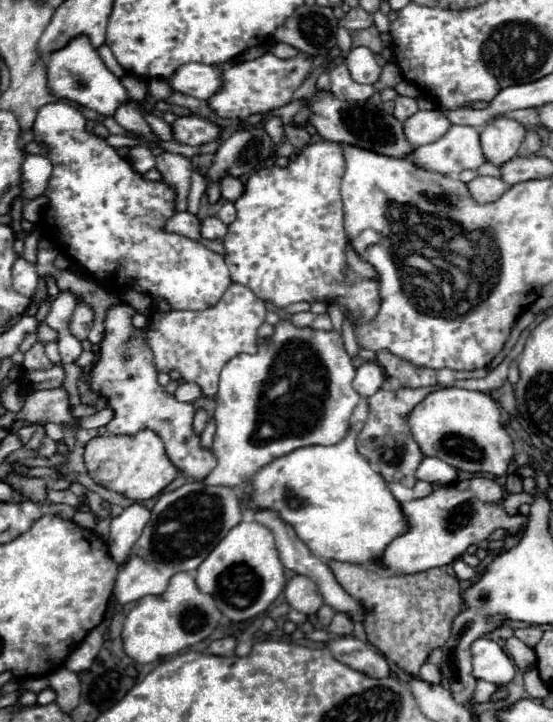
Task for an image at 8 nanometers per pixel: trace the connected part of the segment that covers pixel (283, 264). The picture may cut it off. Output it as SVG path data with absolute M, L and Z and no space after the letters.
M320 141L308 145L286 167L258 169L246 181L242 197L234 203L238 217L228 225L224 237L224 261L230 269L232 281L240 283L256 293L266 303L286 307L290 303L336 303L344 317L356 327L376 319L380 309L380 283L376 269L368 265L350 245L344 231L344 209L340 197L340 179L344 175L342 147L332 141Z

